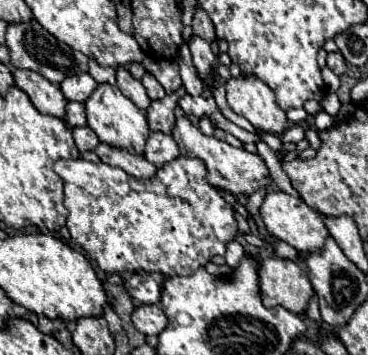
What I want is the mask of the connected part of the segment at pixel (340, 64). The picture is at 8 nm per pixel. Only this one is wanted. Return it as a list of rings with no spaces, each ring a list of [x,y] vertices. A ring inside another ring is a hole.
[[[333,52],[333,54],[329,54],[329,56],[327,56],[327,66],[329,66],[337,76],[345,74],[345,70],[347,70],[345,58],[343,58],[339,52]]]

